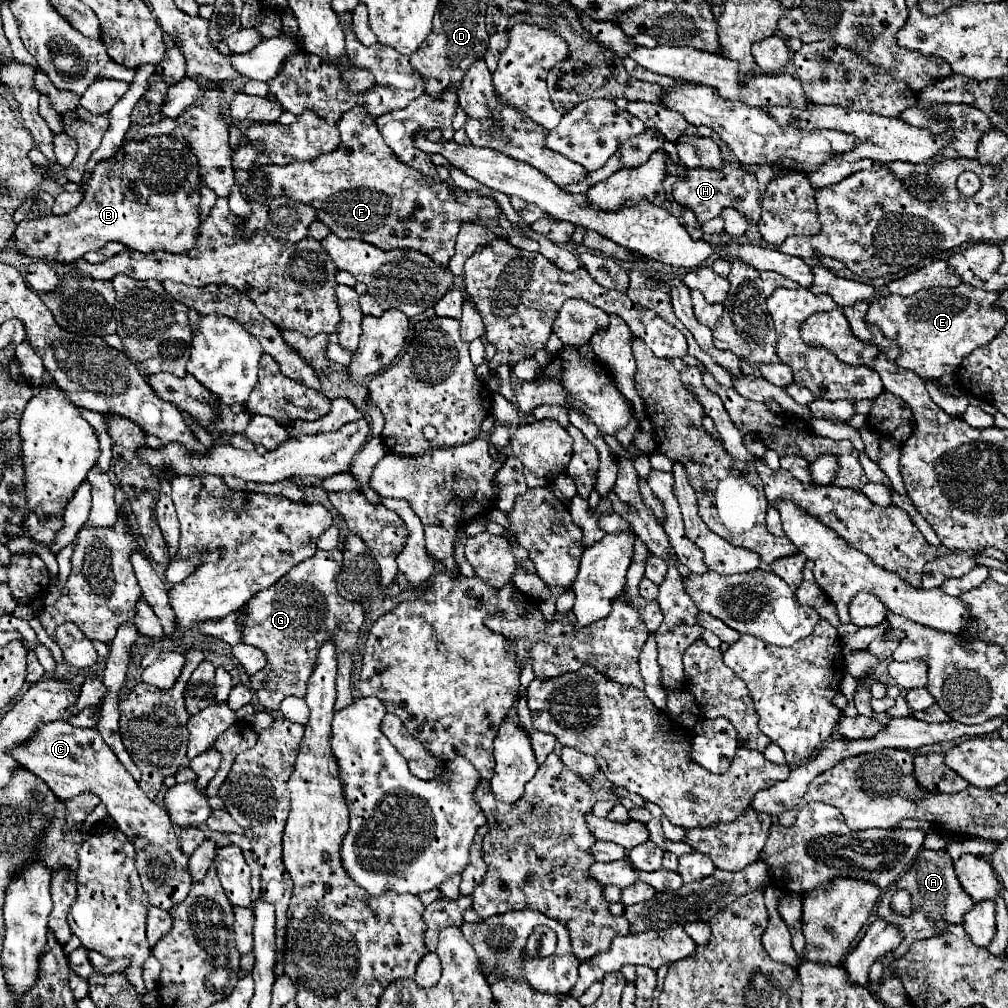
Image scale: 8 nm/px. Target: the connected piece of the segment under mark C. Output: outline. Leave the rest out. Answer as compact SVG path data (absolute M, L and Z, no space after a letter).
M62 720L46 724L30 744L22 744L22 748L14 750L14 758L22 768L42 778L60 800L76 798L82 792L92 792L100 798L108 814L116 820L118 830L126 832L136 848L136 868L152 906L170 910L174 902L184 900L190 886L190 876L186 876L188 858L182 856L182 850L178 848L178 838L166 810L140 790L130 772L122 768L114 752L102 742L96 728L80 728Z

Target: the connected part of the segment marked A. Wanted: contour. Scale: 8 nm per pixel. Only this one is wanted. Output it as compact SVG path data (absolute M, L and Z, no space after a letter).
M920 850L912 868L890 888L884 890L882 898L892 900L892 896L898 890L906 890L912 896L912 914L904 916L896 910L892 910L892 922L898 924L902 928L904 940L902 944L894 950L894 956L900 958L908 952L908 948L916 942L916 940L924 940L924 938L932 938L944 932L944 928L948 924L964 924L964 914L970 912L970 908L974 908L974 900L966 894L966 890L962 888L962 884L958 882L956 870L954 870L954 862L950 858L950 854L946 850Z

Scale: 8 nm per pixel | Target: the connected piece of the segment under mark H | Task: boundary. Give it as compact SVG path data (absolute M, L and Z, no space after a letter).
M724 162L720 168L688 168L684 178L678 178L672 186L672 196L680 206L690 206L698 218L698 222L712 220L720 216L724 208L738 210L748 220L746 238L752 244L758 244L762 240L758 232L760 222L760 188L754 172L744 170L744 164L740 162Z

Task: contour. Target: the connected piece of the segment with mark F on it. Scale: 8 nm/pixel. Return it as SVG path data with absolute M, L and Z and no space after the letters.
M354 106L346 116L342 114L338 130L342 142L334 152L326 152L310 162L258 166L268 182L264 196L288 196L310 204L316 208L316 218L340 238L364 240L382 250L418 250L438 266L446 266L454 256L460 222L474 218L472 202L476 202L478 220L498 218L500 208L492 198L464 190L452 190L450 196L444 182L428 182L422 172L400 162L364 106Z

